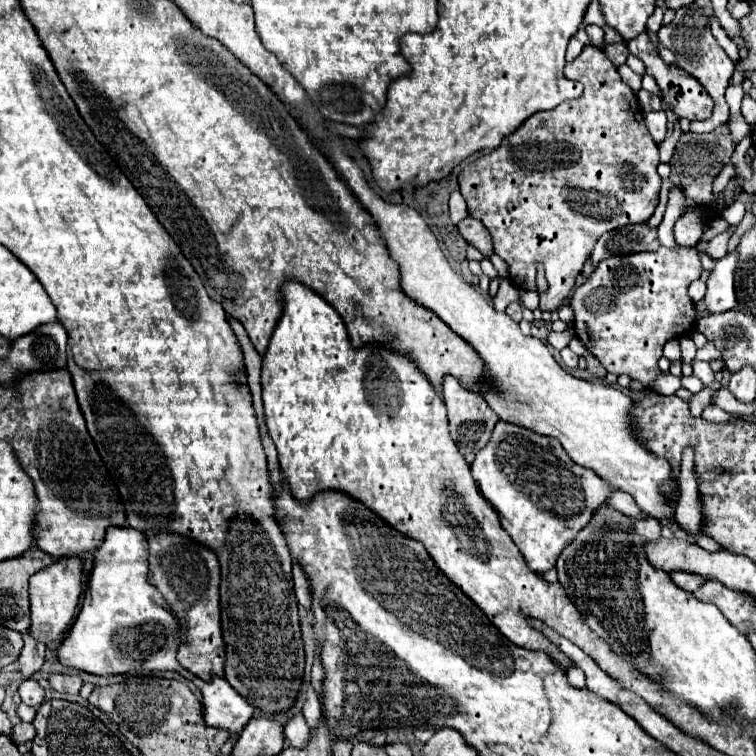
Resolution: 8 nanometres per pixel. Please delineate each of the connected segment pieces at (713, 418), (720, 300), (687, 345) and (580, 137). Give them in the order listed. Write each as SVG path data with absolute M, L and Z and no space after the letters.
M708 406L706 410L704 410L704 414L702 414L706 420L710 422L728 422L728 421L735 421L739 419L739 416L730 414L728 412L724 412L724 410L720 410L718 406Z
M736 252L724 256L716 262L712 276L708 278L706 296L696 302L696 320L706 314L720 314L736 308L736 292L734 292L734 268L736 268Z
M681 337L679 339L681 359L683 363L691 364L695 358L697 347L691 337Z
M584 46L584 50L580 52L580 56L572 62L566 64L564 68L564 76L566 78L576 78L578 82L584 84L584 92L576 98L576 100L568 100L562 102L560 106L556 106L554 110L546 110L546 112L536 112L534 116L530 116L514 134L510 134L508 138L502 140L502 146L496 148L494 152L490 152L488 156L480 158L476 164L470 164L462 170L458 184L460 184L460 192L464 196L464 200L468 202L468 212L472 218L480 220L488 232L492 234L494 240L494 250L496 254L508 262L510 266L510 282L518 288L518 290L538 290L536 286L536 274L538 274L538 266L546 268L546 282L548 282L548 290L540 292L540 310L558 310L562 306L562 302L570 296L570 292L574 290L576 278L582 272L584 262L590 258L590 252L596 244L596 240L610 232L612 228L620 228L620 226L628 226L628 224L644 224L650 220L650 216L654 214L656 206L658 206L658 194L660 194L660 184L662 178L656 172L656 166L660 164L660 156L658 156L658 146L652 140L646 124L644 124L644 110L636 98L636 94L630 90L628 84L622 82L618 70L614 68L614 64L606 58L604 50L600 50L598 46Z

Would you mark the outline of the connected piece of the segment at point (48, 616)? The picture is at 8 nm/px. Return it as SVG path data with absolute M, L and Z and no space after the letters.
M64 556L50 564L48 568L42 568L30 578L30 610L32 610L32 626L30 632L36 640L44 644L52 644L54 640L62 638L70 622L76 614L78 600L82 594L82 560L80 556Z

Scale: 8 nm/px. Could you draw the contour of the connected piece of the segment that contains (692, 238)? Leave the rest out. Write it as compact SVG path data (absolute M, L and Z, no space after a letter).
M694 208L692 212L686 212L678 218L678 222L674 226L674 236L676 236L678 246L692 248L698 244L702 232L704 232L704 226L706 226L698 220L698 214L700 214L700 208Z

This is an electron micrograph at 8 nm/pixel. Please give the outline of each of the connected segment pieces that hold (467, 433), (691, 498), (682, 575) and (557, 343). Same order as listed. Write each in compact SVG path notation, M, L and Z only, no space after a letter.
M446 376L444 378L442 398L444 398L446 410L448 410L448 424L450 424L452 440L456 442L460 452L466 456L466 462L472 464L476 452L482 450L488 444L488 440L492 436L492 430L494 430L494 426L496 426L496 422L500 418L496 416L496 412L486 404L486 400L480 394L466 390L454 376Z
M688 448L684 452L682 460L682 472L680 472L680 502L676 506L674 520L690 534L696 536L700 532L700 498L698 498L698 488L696 488L696 476L692 468L694 462L694 452Z
M672 572L670 576L672 576L674 584L680 586L680 588L684 588L686 592L694 592L696 588L700 588L706 582L702 576L696 576L692 572Z
M570 327L563 332L551 331L547 337L548 343L558 350L565 348L572 338L575 337L574 328Z

